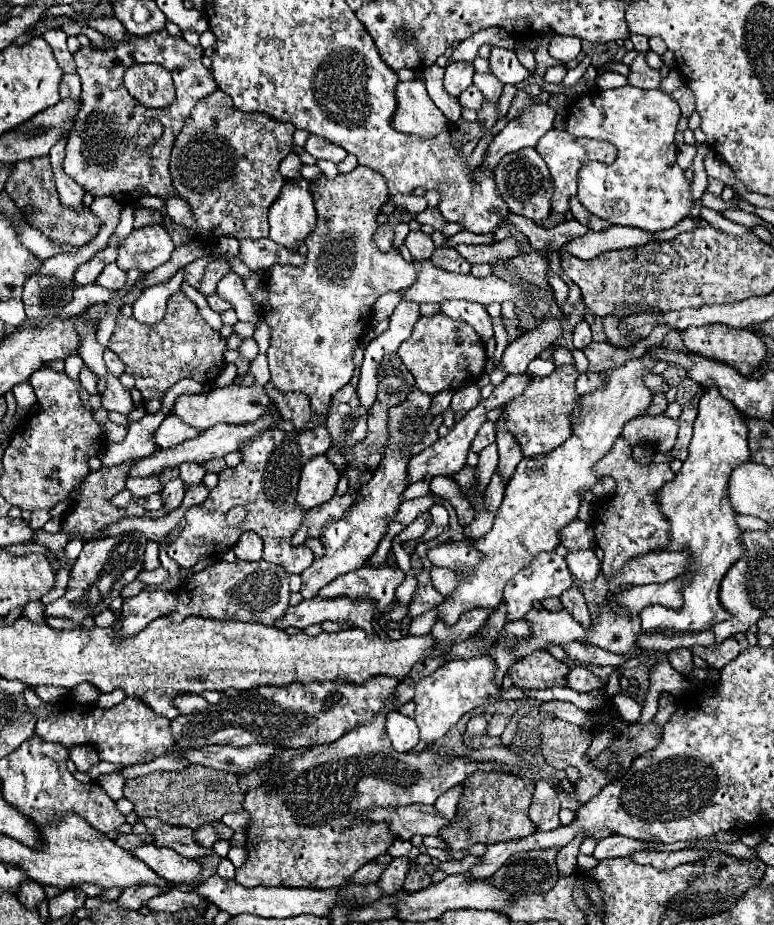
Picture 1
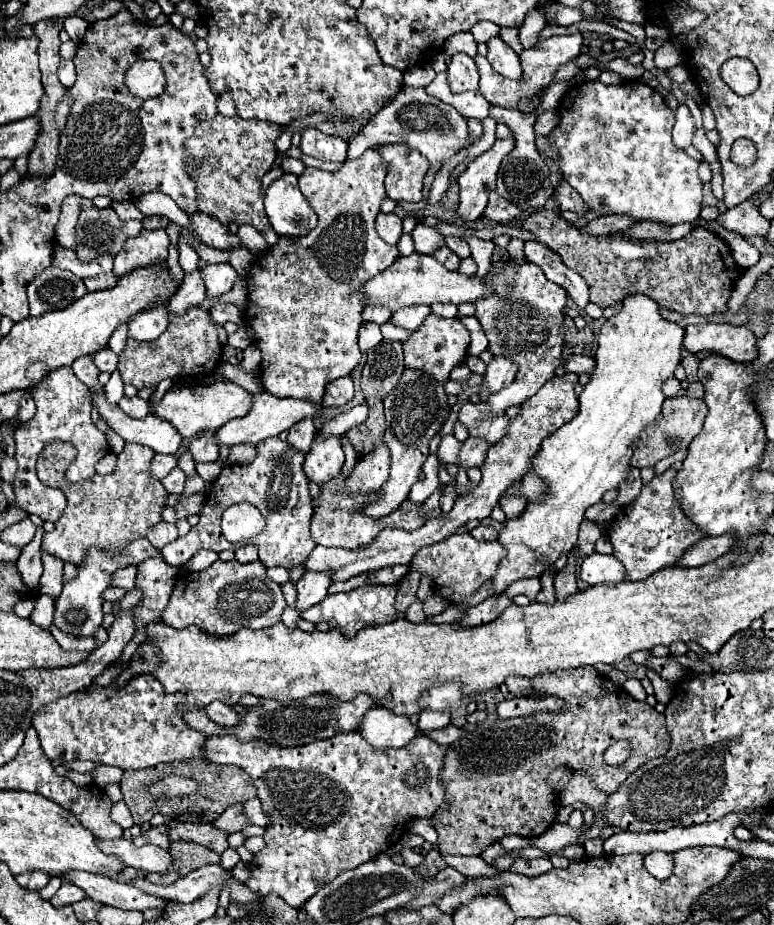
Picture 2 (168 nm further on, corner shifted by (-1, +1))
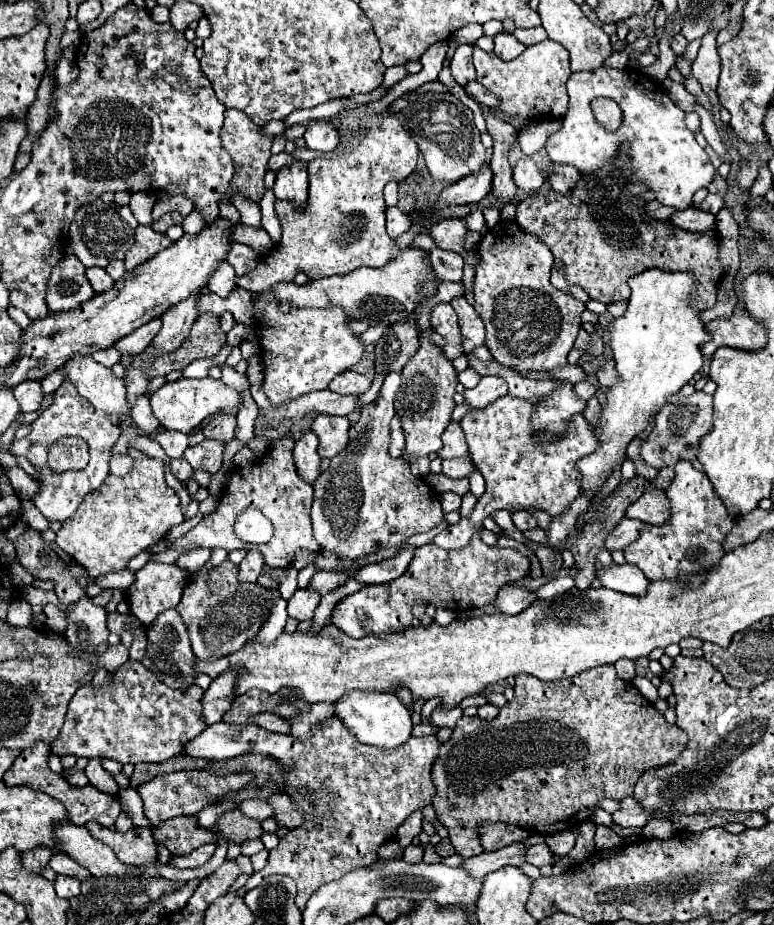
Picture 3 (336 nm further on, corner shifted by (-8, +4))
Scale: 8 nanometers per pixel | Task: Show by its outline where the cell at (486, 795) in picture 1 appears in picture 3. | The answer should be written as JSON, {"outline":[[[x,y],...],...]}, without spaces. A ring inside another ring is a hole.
{"outline":[[[614,665],[594,667],[592,671],[556,683],[532,675],[518,675],[514,691],[516,697],[502,707],[500,715],[492,721],[462,715],[452,737],[440,747],[440,755],[432,765],[432,779],[436,785],[432,807],[438,821],[448,829],[456,853],[464,859],[484,851],[478,837],[478,827],[482,823],[502,821],[540,835],[576,829],[594,813],[600,799],[610,797],[620,801],[632,795],[644,771],[672,763],[688,743],[686,733],[666,723],[664,715],[658,713],[632,683],[622,679],[618,683]]]}

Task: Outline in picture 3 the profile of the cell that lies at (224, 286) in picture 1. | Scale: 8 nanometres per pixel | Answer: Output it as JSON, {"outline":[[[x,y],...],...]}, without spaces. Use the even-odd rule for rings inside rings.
{"outline":[[[220,261],[216,271],[212,273],[212,279],[208,281],[208,289],[220,297],[226,297],[234,287],[236,287],[236,273],[232,265],[228,265],[226,261]]]}

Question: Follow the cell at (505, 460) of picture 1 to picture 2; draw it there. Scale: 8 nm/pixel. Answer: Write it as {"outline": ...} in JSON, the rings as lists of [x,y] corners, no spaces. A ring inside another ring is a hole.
{"outline":[[[509,494],[509,496],[503,496],[503,498],[499,500],[499,506],[503,508],[503,512],[505,512],[505,516],[507,516],[507,518],[519,518],[519,516],[521,516],[521,512],[525,510],[527,502],[525,502],[525,500],[521,500],[519,496]]]}

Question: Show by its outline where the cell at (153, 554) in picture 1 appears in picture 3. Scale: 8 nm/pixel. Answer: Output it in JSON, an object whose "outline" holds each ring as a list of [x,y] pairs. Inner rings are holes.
{"outline":[[[148,561],[140,571],[136,571],[136,579],[130,585],[130,589],[126,591],[130,613],[136,615],[138,621],[148,627],[162,611],[172,609],[180,603],[180,597],[182,597],[186,583],[188,583],[188,571],[184,571],[176,565],[164,565],[164,563]]]}

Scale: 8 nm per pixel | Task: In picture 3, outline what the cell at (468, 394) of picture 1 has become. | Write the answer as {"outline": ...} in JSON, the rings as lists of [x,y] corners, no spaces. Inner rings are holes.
{"outline":[[[504,395],[504,397],[496,399],[492,405],[488,405],[488,407],[472,409],[460,421],[460,427],[466,433],[470,457],[472,457],[476,469],[484,475],[486,493],[478,499],[478,503],[476,503],[474,511],[470,513],[470,517],[462,517],[458,525],[448,525],[442,533],[438,533],[434,537],[432,543],[436,543],[442,549],[460,549],[460,547],[470,543],[472,535],[478,531],[478,527],[482,527],[482,521],[496,509],[506,509],[506,511],[514,513],[514,511],[530,507],[530,509],[542,509],[542,511],[546,511],[546,513],[550,513],[554,517],[554,515],[564,513],[568,509],[568,505],[578,497],[578,493],[580,493],[580,473],[576,469],[576,461],[582,459],[588,453],[592,453],[598,447],[598,439],[590,431],[586,419],[582,415],[576,415],[570,421],[570,425],[568,425],[568,431],[560,439],[550,441],[548,445],[546,443],[538,443],[534,439],[534,435],[530,433],[530,419],[528,419],[528,415],[532,411],[534,411],[534,405],[530,405],[528,401]]]}

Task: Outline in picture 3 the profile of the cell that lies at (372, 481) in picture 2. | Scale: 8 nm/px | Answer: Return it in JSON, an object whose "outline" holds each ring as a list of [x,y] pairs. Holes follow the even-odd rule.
{"outline":[[[398,415],[392,419],[390,423],[390,447],[388,447],[390,455],[396,459],[402,455],[404,451],[404,433],[402,433],[402,427],[400,427],[400,419]]]}

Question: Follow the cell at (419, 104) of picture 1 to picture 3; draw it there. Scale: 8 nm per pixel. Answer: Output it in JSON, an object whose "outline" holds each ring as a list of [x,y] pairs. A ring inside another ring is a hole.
{"outline":[[[424,93],[398,111],[402,127],[412,135],[420,153],[426,159],[434,179],[456,183],[458,179],[476,173],[486,163],[486,149],[480,143],[480,131],[474,125],[472,111],[452,93]]]}

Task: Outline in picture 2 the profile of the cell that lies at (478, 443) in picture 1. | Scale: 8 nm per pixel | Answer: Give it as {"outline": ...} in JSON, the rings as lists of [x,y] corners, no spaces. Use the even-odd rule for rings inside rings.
{"outline":[[[467,438],[459,450],[459,464],[463,468],[473,468],[481,466],[487,456],[487,446],[485,442],[477,442],[475,438]]]}

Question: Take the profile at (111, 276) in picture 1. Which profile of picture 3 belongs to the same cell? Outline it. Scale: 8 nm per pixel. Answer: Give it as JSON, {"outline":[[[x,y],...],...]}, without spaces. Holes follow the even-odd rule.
{"outline":[[[100,267],[86,269],[86,277],[88,277],[88,281],[90,281],[90,285],[94,287],[96,293],[104,293],[104,291],[108,291],[114,285],[112,277],[104,269],[100,269]]]}

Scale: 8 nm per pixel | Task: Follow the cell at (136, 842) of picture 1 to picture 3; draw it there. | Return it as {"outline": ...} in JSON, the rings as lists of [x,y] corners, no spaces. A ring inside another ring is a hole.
{"outline":[[[184,815],[160,823],[158,827],[154,827],[152,835],[172,855],[186,855],[196,847],[214,841],[212,831],[198,827],[194,817],[184,817]]]}

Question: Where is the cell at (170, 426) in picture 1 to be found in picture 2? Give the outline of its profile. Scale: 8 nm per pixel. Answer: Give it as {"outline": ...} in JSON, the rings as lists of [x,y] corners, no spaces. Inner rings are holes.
{"outline":[[[89,388],[91,402],[97,408],[99,416],[113,428],[125,442],[135,442],[149,446],[159,454],[175,454],[181,446],[181,436],[169,426],[169,422],[161,422],[149,414],[149,418],[133,420],[119,406],[111,406],[105,398],[103,388]]]}

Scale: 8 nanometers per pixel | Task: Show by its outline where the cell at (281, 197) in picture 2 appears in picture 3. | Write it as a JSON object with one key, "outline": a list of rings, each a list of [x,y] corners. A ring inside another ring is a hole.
{"outline":[[[294,161],[288,167],[282,167],[276,175],[272,187],[276,199],[292,201],[296,207],[304,207],[308,201],[308,173],[304,161]]]}

